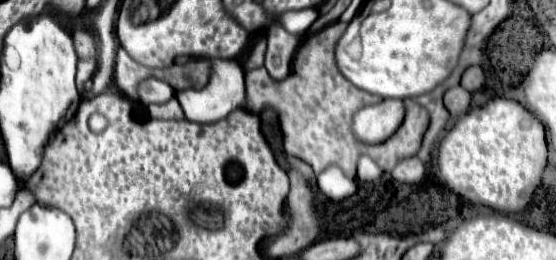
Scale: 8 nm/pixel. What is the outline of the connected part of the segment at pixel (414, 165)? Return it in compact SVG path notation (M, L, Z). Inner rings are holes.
M405 158L401 160L391 176L397 180L397 182L405 182L405 184L419 184L425 176L425 164L419 160L419 158Z

